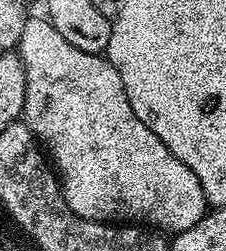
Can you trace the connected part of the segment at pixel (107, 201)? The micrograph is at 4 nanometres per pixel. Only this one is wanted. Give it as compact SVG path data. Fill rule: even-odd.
M42 16L25 19L18 55L27 78L23 123L46 149L58 173L64 201L76 216L101 222L131 222L160 234L175 234L190 230L190 226L209 211L208 200L202 194L202 182L198 182L194 170L190 170L181 157L170 154L158 134L134 114L122 78L107 57L71 46Z

